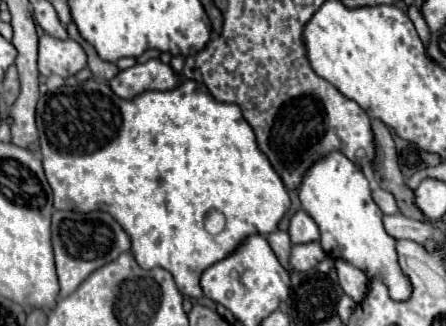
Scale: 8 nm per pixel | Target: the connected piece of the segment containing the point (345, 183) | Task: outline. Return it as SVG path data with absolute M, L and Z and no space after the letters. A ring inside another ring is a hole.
M335 151L315 161L315 165L303 175L299 199L303 209L319 225L319 241L327 255L355 265L367 273L369 279L383 277L393 301L407 301L407 297L411 297L411 281L407 281L407 275L399 269L395 239L383 229L383 213L379 213L379 205L371 201L369 181L351 159Z

